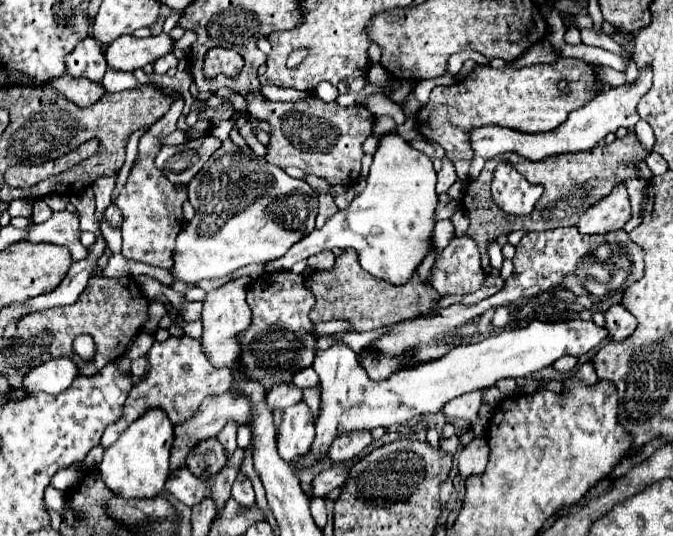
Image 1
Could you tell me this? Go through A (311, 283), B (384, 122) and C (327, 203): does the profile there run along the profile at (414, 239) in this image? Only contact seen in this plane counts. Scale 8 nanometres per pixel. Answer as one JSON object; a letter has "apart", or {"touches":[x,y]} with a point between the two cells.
{"A":{"touches":[375,276]},"B":{"touches":[387,132]},"C":{"touches":[326,221]}}

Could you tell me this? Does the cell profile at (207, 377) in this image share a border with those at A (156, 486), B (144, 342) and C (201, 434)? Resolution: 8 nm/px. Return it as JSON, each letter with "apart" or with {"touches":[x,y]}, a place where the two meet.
{"A":{"touches":[141,416]},"B":{"touches":[150,348]},"C":{"touches":[200,404]}}

